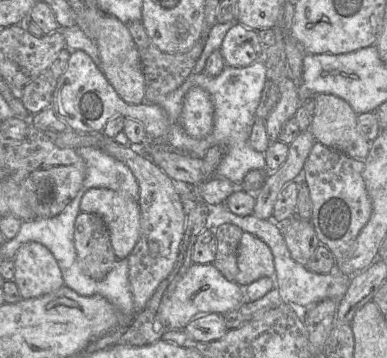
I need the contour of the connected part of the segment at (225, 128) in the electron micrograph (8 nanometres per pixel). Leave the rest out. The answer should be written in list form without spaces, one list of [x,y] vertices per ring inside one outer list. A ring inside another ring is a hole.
[[[262,59],[246,67],[226,65],[215,77],[205,73],[192,73],[176,90],[165,96],[159,106],[168,117],[169,131],[167,141],[177,151],[203,159],[209,148],[219,145],[224,149],[224,156],[218,165],[214,177],[226,178],[235,185],[241,185],[246,174],[254,169],[264,169],[264,153],[254,150],[249,143],[252,125],[256,119],[256,109],[260,103],[262,90],[266,82],[266,65]],[[199,86],[206,90],[213,104],[212,131],[203,139],[189,136],[181,126],[181,112],[186,93],[191,87]]]

